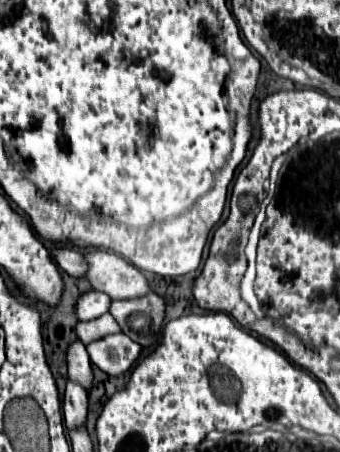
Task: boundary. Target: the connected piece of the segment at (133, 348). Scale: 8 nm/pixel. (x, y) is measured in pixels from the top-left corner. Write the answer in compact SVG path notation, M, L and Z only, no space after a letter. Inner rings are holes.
M107 335L87 345L91 361L109 375L127 373L141 355L141 345L131 341L127 335Z

